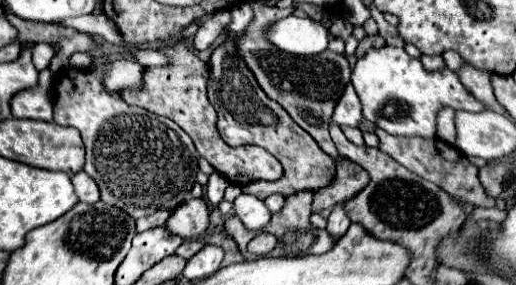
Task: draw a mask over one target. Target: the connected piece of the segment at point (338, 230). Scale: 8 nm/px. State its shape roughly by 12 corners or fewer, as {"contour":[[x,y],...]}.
{"contour":[[334,206],[328,216],[328,234],[342,238],[350,226],[350,218],[340,210]]}

